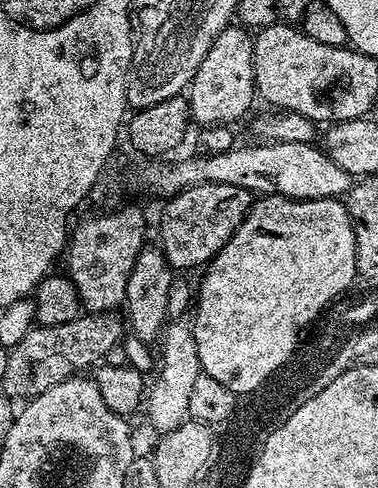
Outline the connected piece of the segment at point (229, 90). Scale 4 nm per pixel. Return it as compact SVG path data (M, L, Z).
M240 25L224 27L219 37L215 37L211 49L207 49L207 57L203 57L187 88L189 114L194 124L201 127L233 125L236 119L248 113L255 100L253 41L254 36Z

